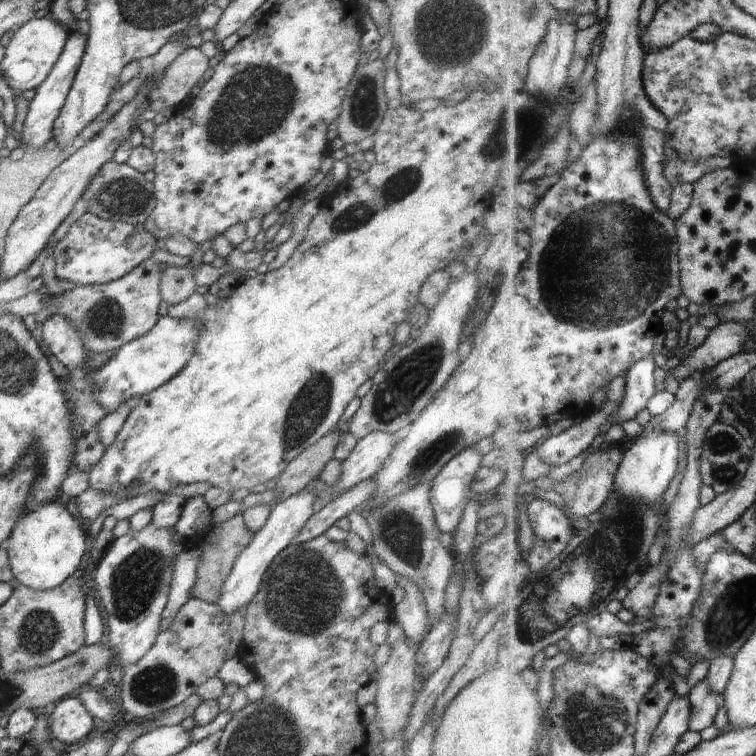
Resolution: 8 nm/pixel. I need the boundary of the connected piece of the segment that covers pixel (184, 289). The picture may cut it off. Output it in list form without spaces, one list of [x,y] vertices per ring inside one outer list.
[[[168,266],[162,273],[160,295],[169,306],[184,302],[195,294],[196,288],[194,274],[186,267]]]

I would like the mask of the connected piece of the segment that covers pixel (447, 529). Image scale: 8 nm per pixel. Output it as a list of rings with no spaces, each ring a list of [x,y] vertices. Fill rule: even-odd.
[[[483,445],[467,448],[457,456],[451,458],[447,466],[444,466],[440,473],[430,482],[430,504],[435,513],[436,525],[440,533],[454,533],[461,520],[464,508],[472,494],[470,483],[481,467],[480,461],[483,454]]]

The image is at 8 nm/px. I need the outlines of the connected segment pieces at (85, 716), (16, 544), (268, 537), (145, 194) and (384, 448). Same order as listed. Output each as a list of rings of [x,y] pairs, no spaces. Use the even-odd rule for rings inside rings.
[[[74,695],[58,701],[48,715],[50,739],[59,746],[78,744],[100,726]]]
[[[54,501],[23,515],[5,543],[14,581],[38,591],[62,585],[85,562],[82,558],[86,554],[86,536],[76,518]]]
[[[304,488],[302,492],[290,496],[288,499],[281,501],[279,504],[271,505],[271,514],[261,530],[255,533],[252,542],[240,552],[240,555],[236,558],[234,566],[228,579],[222,586],[220,594],[220,600],[218,600],[218,606],[220,610],[226,614],[226,616],[232,616],[235,612],[239,611],[241,607],[247,607],[254,596],[258,594],[260,590],[260,584],[262,584],[262,578],[268,570],[268,566],[272,564],[272,560],[276,559],[276,556],[280,554],[282,550],[285,550],[292,543],[292,538],[298,534],[298,530],[304,528],[304,524],[308,522],[308,518],[315,514],[318,507],[317,490],[314,488]]]
[[[111,161],[104,164],[104,167],[100,168],[98,174],[86,186],[84,194],[80,196],[80,202],[76,204],[76,214],[82,217],[82,214],[86,212],[103,220],[128,225],[143,225],[152,214],[156,204],[153,185],[140,172],[133,170],[126,163],[117,164]]]
[[[371,432],[366,437],[358,438],[358,443],[350,456],[342,463],[342,475],[331,488],[336,490],[334,498],[340,498],[344,492],[354,488],[356,484],[364,482],[376,475],[380,466],[386,462],[392,446],[396,444],[399,435],[384,432]]]

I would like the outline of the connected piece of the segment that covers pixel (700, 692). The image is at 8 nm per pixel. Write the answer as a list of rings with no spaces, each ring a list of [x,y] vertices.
[[[704,680],[690,690],[690,697],[693,704],[691,730],[702,732],[708,726],[714,726],[724,698]]]

